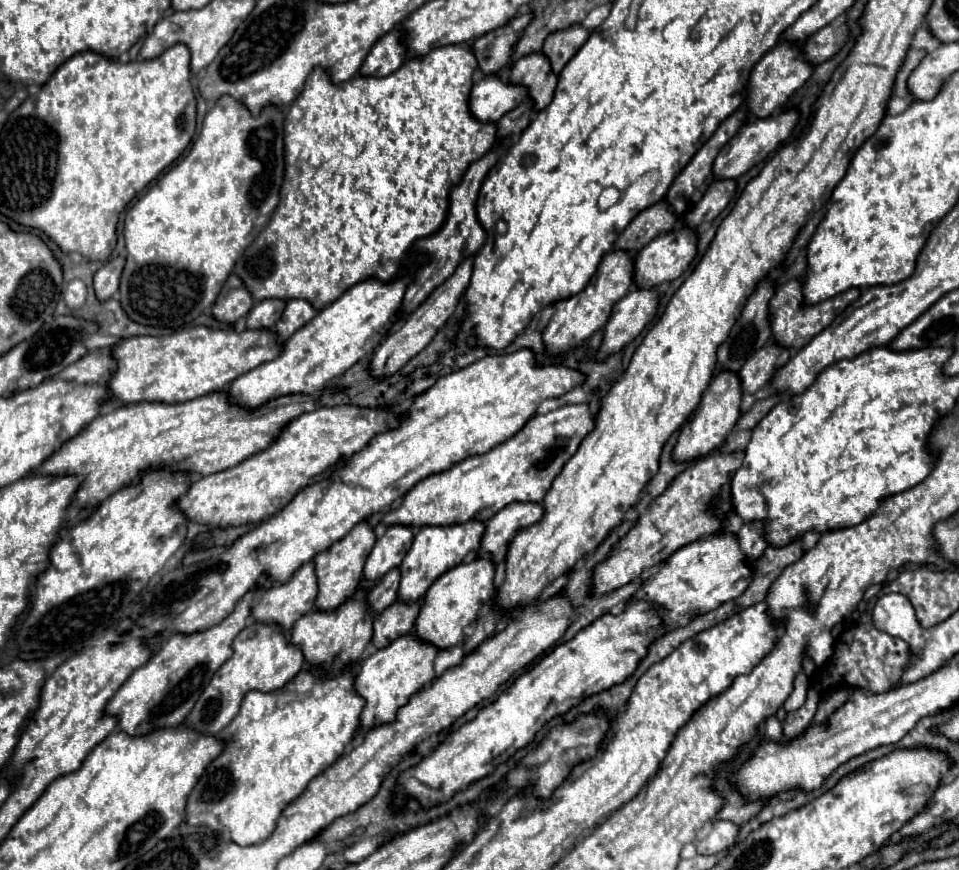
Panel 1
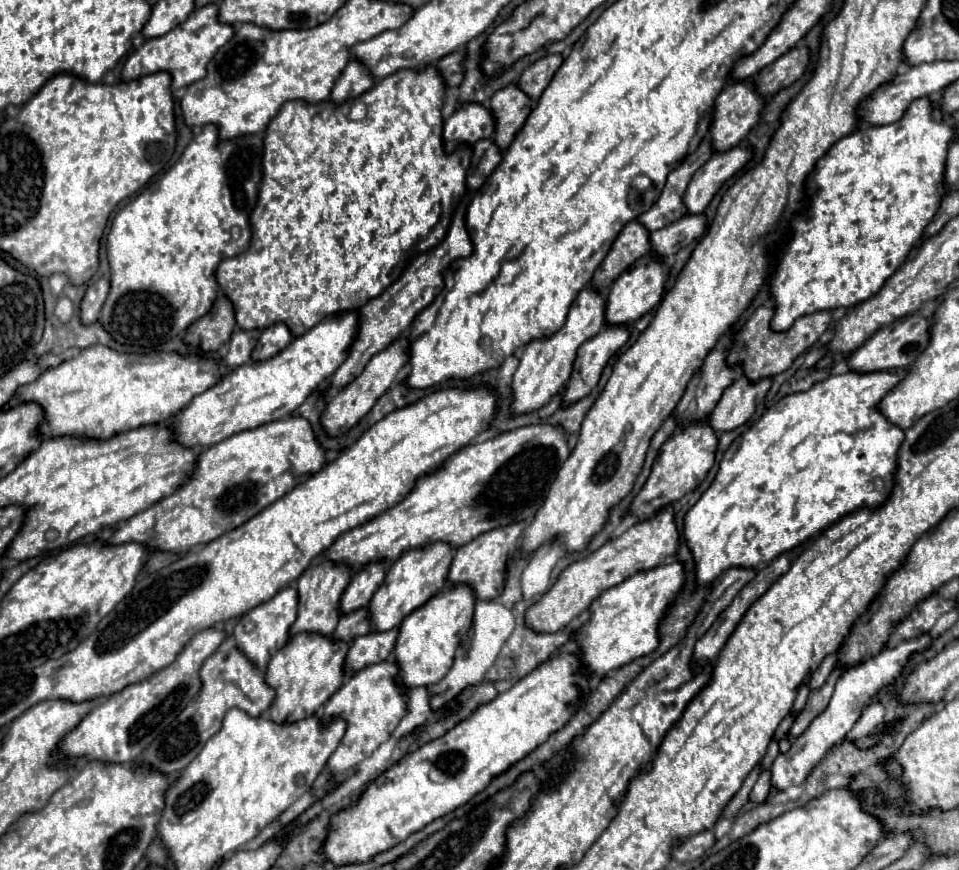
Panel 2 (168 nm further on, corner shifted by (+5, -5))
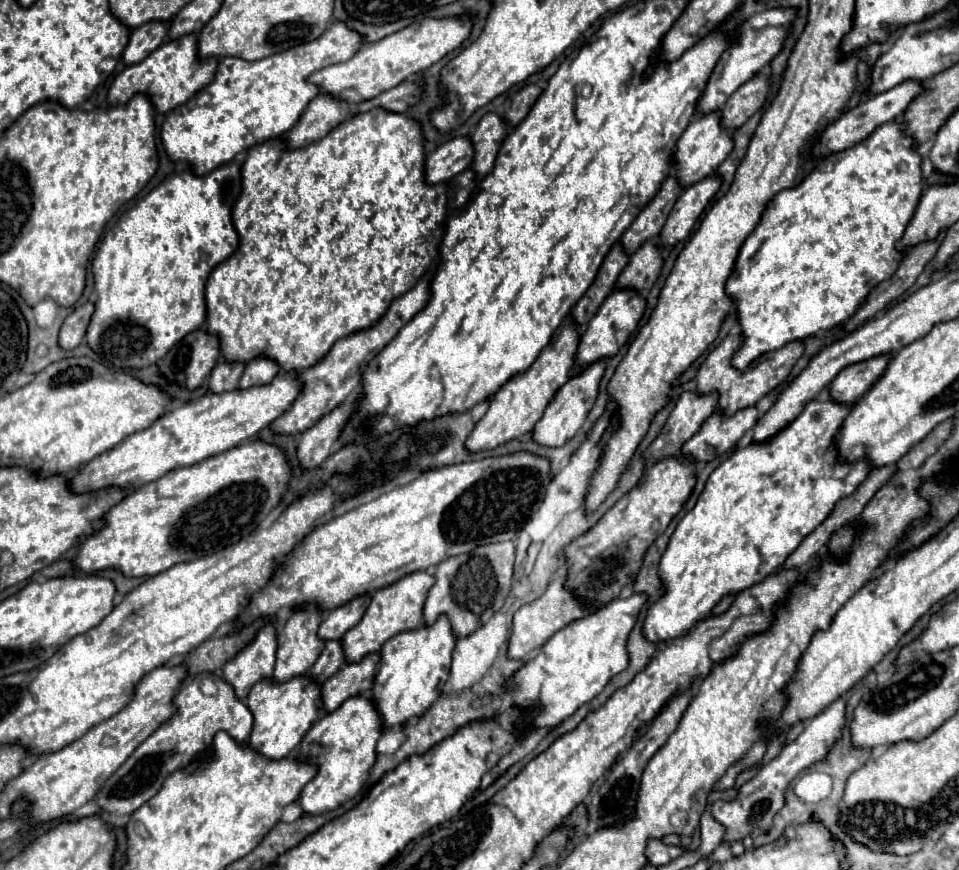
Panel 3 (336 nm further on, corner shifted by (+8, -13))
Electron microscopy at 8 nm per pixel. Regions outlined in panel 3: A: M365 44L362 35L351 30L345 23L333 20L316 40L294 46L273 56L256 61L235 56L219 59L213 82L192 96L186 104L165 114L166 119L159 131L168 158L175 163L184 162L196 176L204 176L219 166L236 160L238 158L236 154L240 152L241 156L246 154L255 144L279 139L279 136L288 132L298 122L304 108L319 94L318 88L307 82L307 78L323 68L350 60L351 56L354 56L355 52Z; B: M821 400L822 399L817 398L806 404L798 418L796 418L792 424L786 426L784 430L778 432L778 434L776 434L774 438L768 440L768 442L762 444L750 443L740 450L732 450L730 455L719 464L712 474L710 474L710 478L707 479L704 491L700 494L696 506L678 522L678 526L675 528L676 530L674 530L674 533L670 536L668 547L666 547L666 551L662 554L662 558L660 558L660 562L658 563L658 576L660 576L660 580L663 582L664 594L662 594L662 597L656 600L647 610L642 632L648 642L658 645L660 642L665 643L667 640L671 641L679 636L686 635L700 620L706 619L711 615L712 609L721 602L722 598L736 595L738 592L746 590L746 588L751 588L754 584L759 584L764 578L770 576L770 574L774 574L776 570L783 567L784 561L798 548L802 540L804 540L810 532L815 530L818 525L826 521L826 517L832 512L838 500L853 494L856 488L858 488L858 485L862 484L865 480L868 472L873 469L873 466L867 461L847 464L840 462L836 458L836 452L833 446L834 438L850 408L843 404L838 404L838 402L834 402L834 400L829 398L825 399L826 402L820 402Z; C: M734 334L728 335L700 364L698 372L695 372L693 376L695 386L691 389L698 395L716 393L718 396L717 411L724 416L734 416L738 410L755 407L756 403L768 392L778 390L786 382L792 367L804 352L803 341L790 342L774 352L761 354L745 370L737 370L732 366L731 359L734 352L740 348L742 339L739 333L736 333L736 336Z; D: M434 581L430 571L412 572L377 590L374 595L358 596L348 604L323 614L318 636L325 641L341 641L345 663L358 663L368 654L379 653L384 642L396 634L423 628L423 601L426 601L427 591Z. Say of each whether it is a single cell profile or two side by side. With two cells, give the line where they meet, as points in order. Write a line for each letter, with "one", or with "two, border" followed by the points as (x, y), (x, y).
A: one
B: one
C: one
D: two, border (371, 595), (362, 617), (341, 640)

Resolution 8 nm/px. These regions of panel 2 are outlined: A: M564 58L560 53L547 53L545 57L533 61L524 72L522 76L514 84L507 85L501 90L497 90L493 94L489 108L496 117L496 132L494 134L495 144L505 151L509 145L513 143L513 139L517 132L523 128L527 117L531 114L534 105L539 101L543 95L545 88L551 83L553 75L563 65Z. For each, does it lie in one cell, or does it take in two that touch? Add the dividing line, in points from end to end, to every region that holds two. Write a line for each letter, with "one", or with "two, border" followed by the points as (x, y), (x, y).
A: two, border (515, 83), (525, 93), (534, 104)

